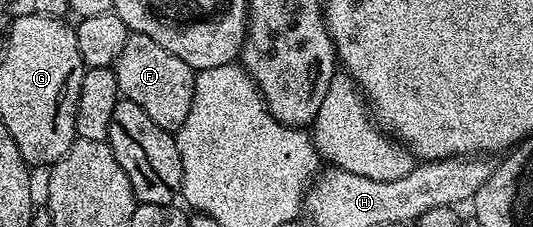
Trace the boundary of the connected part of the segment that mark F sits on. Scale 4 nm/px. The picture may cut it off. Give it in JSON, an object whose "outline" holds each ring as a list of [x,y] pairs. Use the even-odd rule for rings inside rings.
{"outline":[[[130,32],[127,43],[119,55],[115,66],[117,74],[117,91],[124,100],[135,103],[151,115],[159,127],[175,131],[187,119],[195,99],[195,79],[197,73],[179,55],[159,47],[155,39],[142,33]]]}

